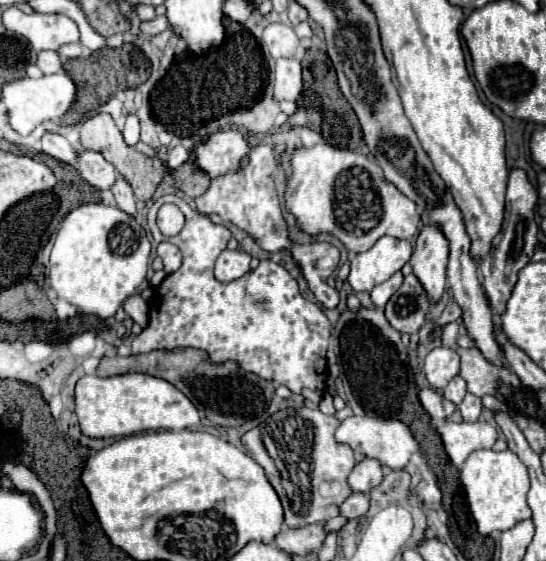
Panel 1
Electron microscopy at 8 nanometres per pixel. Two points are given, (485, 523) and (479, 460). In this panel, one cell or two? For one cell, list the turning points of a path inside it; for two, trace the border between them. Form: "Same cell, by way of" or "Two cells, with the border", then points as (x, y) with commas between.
Same cell, by way of (483, 491)

